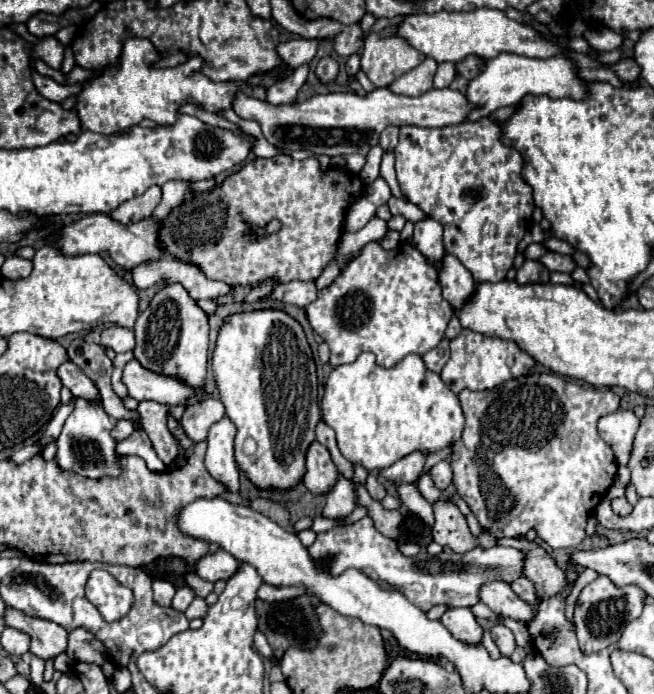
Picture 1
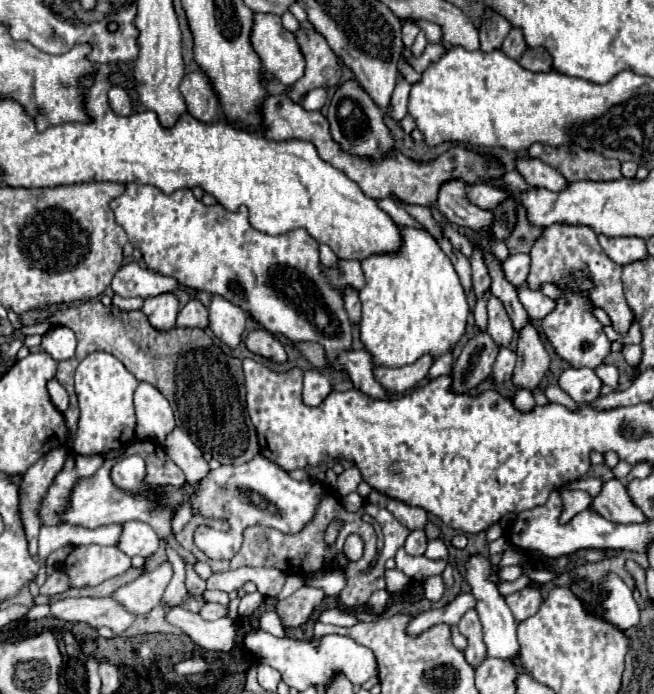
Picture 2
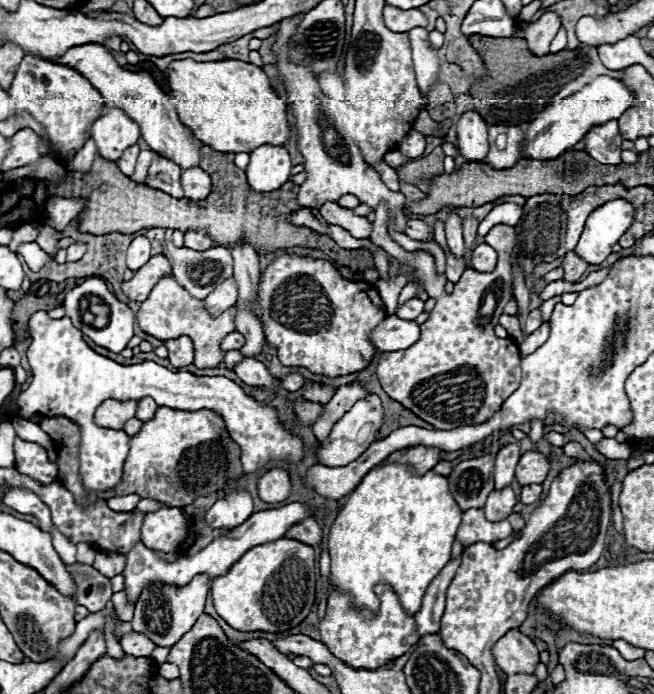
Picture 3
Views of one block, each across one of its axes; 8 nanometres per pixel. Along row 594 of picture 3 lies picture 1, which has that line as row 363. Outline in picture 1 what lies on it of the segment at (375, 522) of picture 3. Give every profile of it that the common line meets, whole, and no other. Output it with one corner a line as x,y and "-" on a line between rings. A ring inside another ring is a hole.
364,352
356,362
334,368
324,386
320,410
322,420
336,432
340,452
352,464
360,464
368,472
384,470
412,452
424,452
428,456
432,452
444,450
446,446
454,446
454,442
460,440
464,428
464,416
458,396
444,386
438,374
430,372
424,366
422,356
418,354
408,354
394,368
382,368
376,364
372,352

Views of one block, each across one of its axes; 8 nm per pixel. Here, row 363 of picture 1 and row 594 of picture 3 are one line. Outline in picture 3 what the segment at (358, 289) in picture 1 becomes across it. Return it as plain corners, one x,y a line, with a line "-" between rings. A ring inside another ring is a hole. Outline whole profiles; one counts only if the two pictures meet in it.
382,582
376,586
376,594
380,598
380,608
376,614
372,614
366,608
354,608
352,596
334,588
328,596
326,616
320,620
322,644
326,644
336,658
352,668
380,668
406,654
420,640
416,620
402,608
398,594

